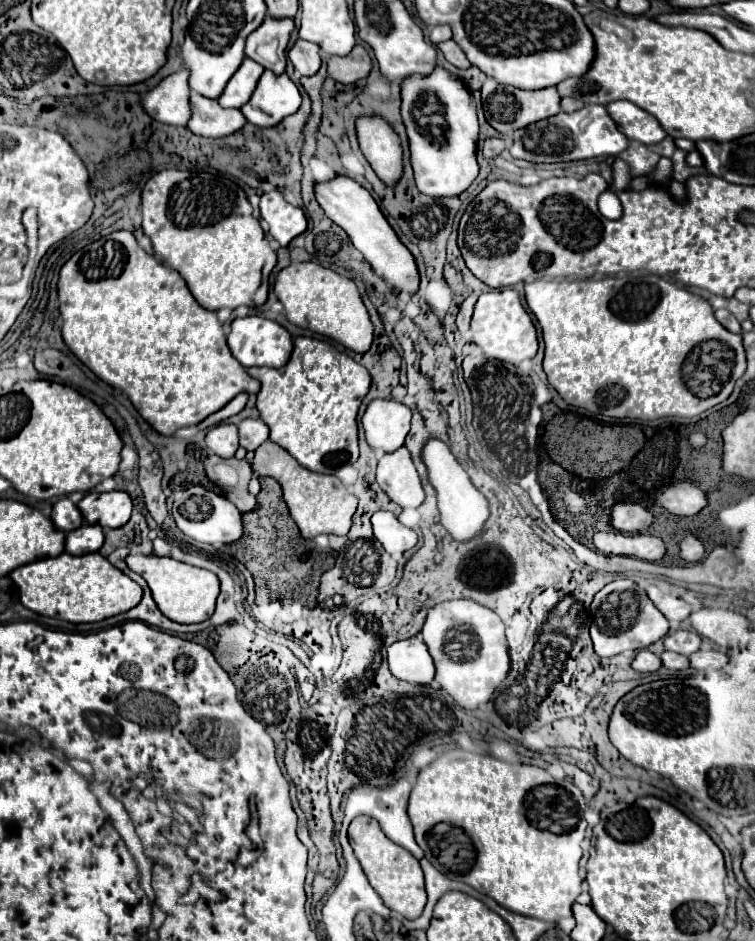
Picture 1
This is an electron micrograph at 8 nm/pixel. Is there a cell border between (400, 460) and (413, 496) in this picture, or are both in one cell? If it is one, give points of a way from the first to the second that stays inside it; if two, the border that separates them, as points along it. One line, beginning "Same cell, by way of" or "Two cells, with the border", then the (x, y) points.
Same cell, by way of (406, 478)

